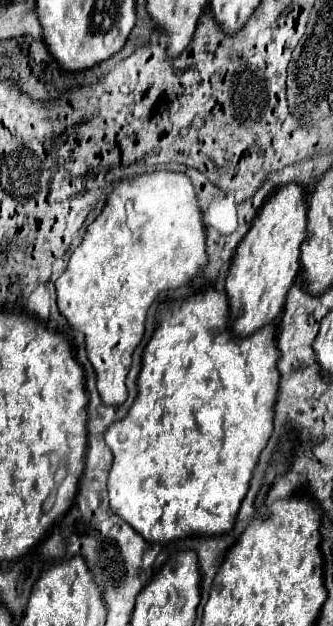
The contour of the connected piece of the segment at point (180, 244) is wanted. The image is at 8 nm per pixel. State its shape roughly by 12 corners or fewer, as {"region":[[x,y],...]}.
{"region":[[187,173],[115,185],[55,283],[105,405],[205,265]]}

